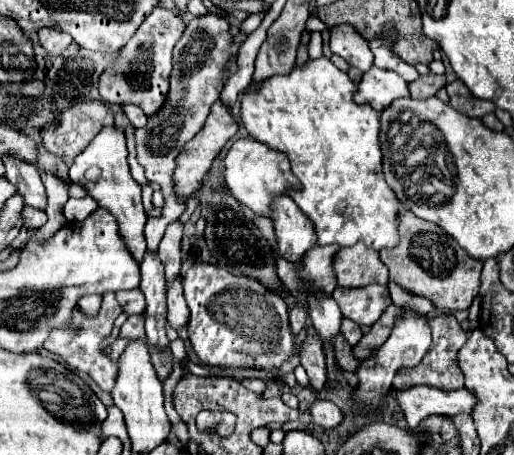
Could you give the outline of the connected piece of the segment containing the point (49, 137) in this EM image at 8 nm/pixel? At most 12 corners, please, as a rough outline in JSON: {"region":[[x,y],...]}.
{"region":[[84,101],[42,129],[44,147],[72,163],[112,109]]}

